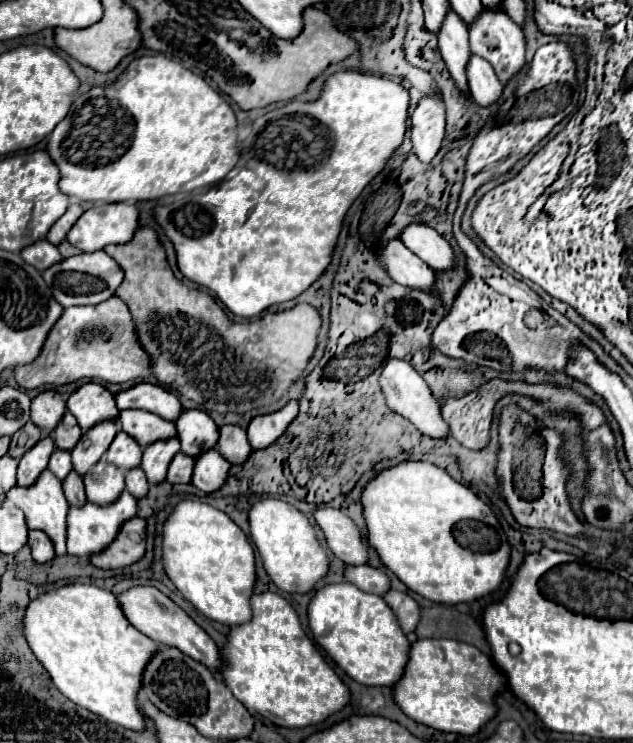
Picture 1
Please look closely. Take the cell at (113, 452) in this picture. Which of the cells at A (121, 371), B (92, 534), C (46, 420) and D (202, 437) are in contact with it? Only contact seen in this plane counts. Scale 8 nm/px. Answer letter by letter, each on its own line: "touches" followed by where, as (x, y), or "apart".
A: apart
B: apart
C: apart
D: apart

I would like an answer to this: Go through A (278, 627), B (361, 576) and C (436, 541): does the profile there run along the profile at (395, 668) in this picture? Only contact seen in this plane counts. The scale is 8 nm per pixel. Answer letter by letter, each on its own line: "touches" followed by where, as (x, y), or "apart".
A: touches (321, 648)
B: touches (362, 589)
C: apart

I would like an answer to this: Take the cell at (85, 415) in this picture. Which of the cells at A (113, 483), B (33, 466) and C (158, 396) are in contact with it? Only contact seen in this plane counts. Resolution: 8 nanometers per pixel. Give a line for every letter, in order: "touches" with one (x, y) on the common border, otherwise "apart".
A: apart
B: apart
C: touches (115, 403)

